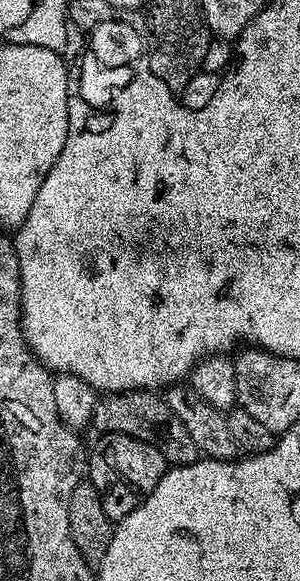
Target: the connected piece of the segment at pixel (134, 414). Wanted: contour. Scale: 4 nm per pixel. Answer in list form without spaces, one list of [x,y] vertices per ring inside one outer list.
[[[124,390],[120,394],[99,397],[94,406],[92,426],[93,429],[98,429],[99,435],[124,433],[144,441],[145,444],[154,445],[163,453],[170,466],[187,466],[189,462],[196,462],[200,457],[196,440],[188,436],[188,428],[184,428],[176,412],[168,408],[165,397],[153,390]]]

